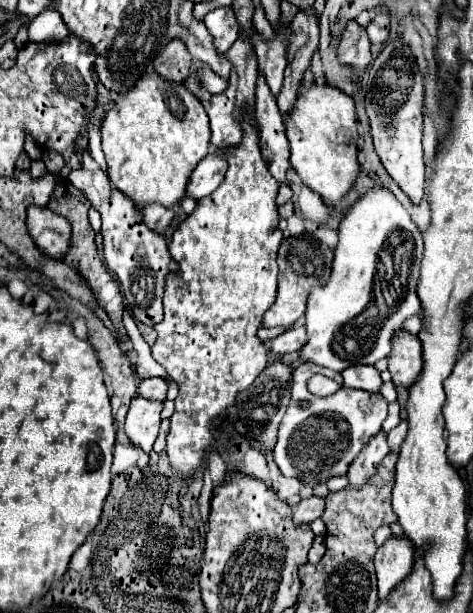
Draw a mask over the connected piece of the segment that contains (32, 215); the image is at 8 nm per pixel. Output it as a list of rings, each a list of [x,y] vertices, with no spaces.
[[[48,207],[28,209],[28,229],[40,251],[48,257],[62,261],[70,251],[72,227],[62,215],[50,211]]]

